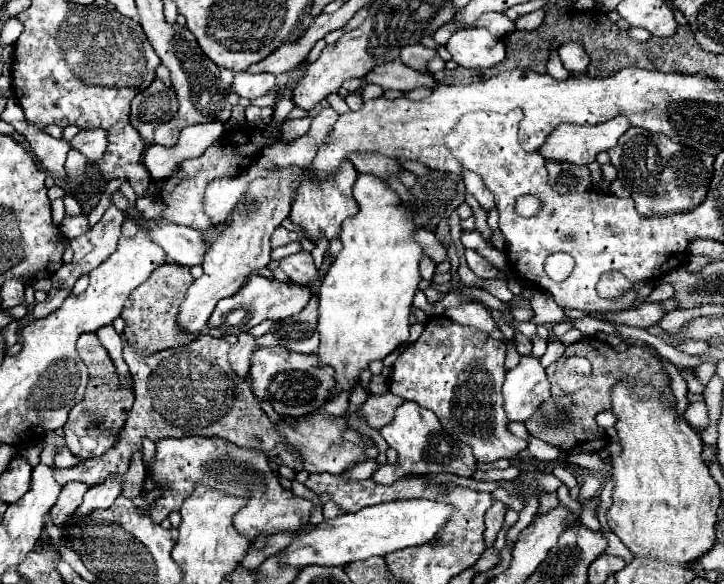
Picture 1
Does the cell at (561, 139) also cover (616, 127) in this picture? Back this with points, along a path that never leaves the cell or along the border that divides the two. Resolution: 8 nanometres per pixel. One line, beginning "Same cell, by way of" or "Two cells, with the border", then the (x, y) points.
Same cell, by way of (589, 132)

